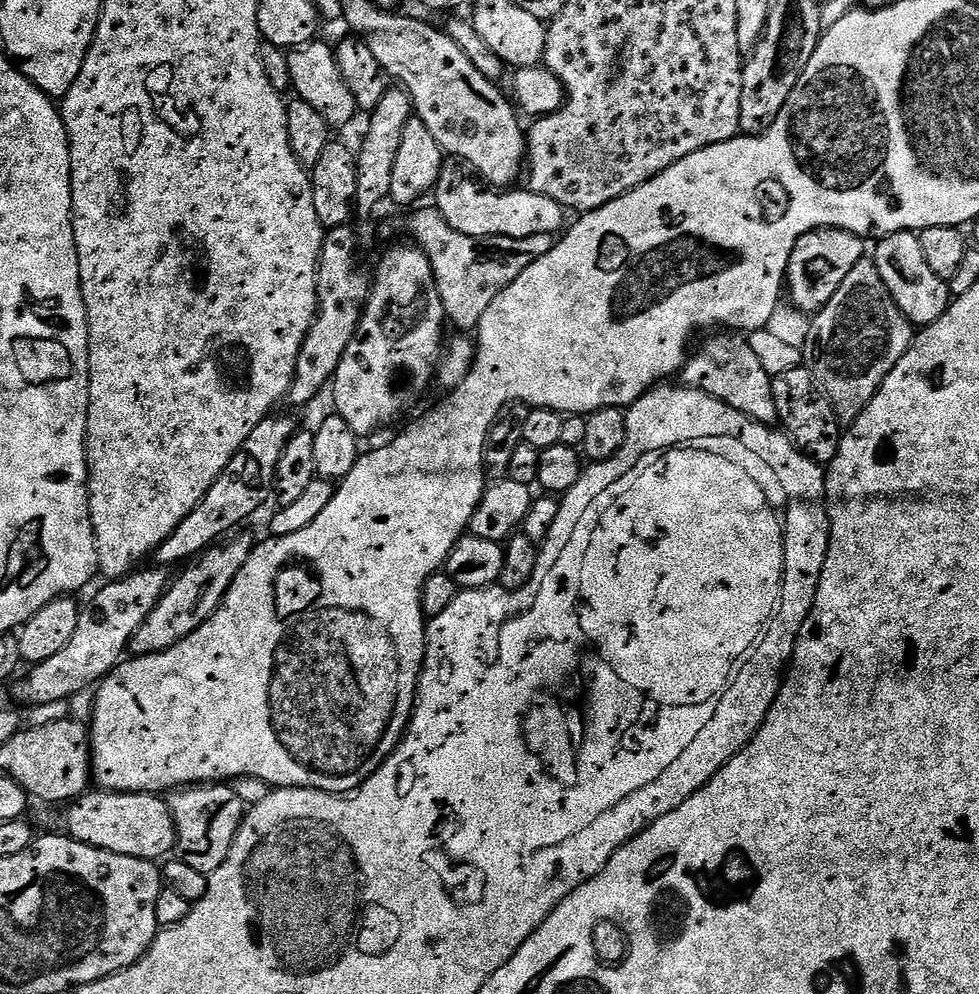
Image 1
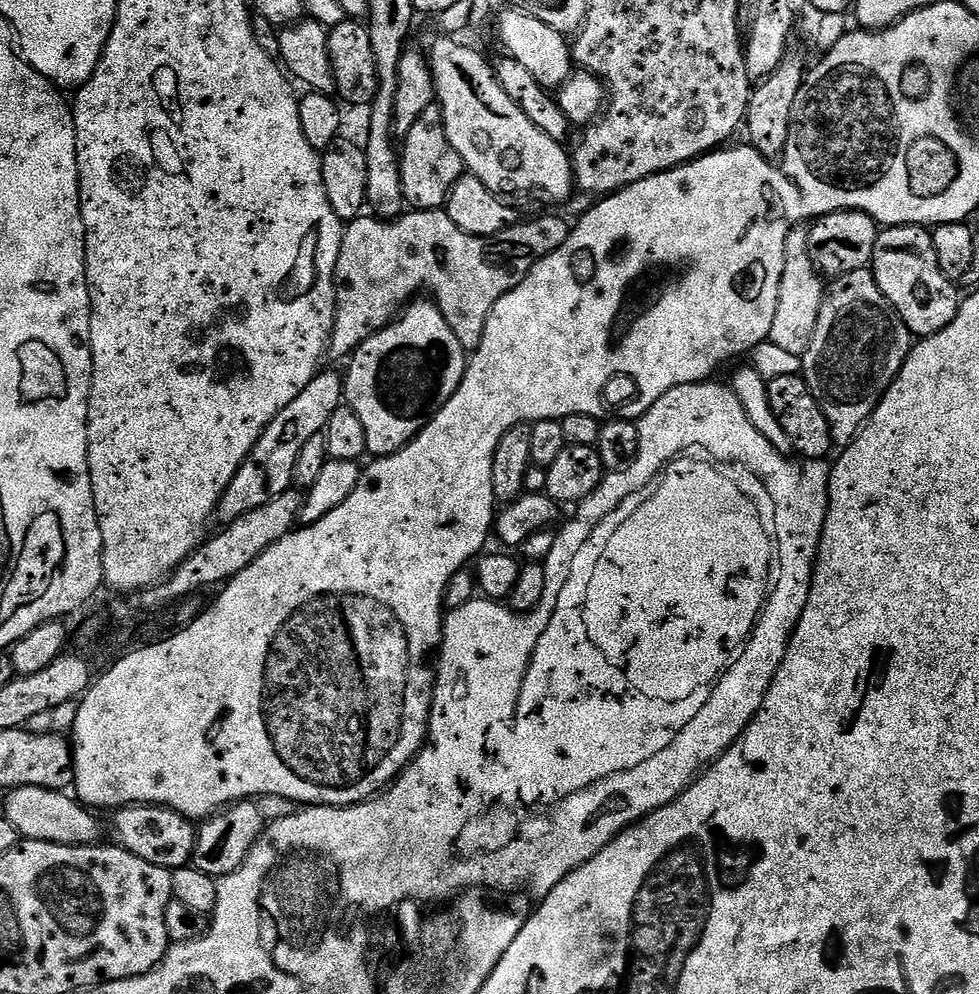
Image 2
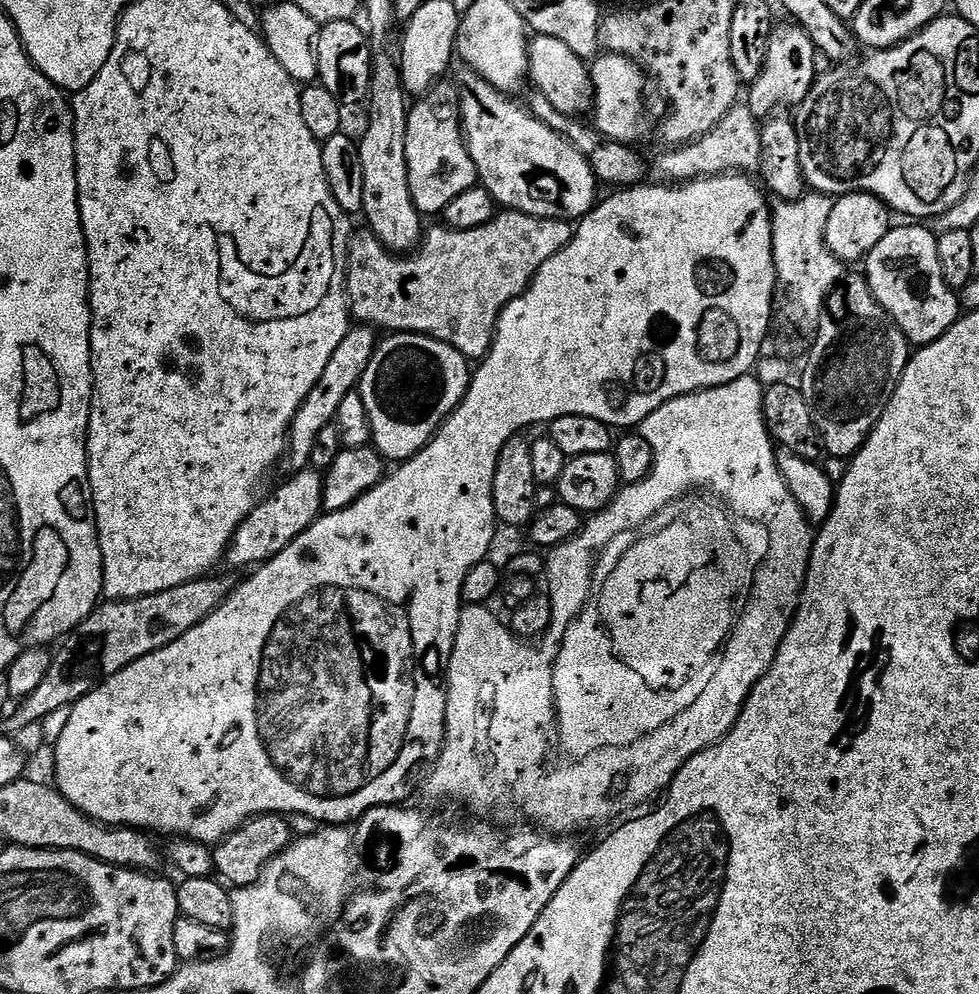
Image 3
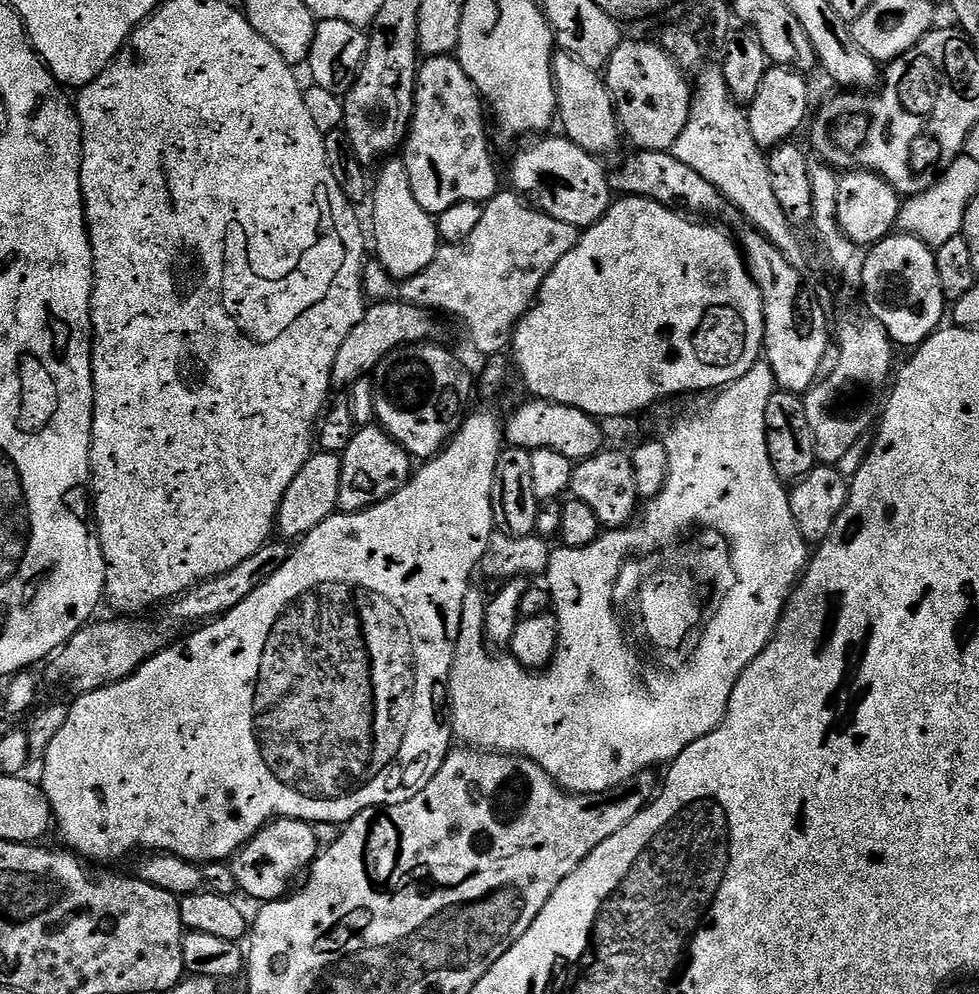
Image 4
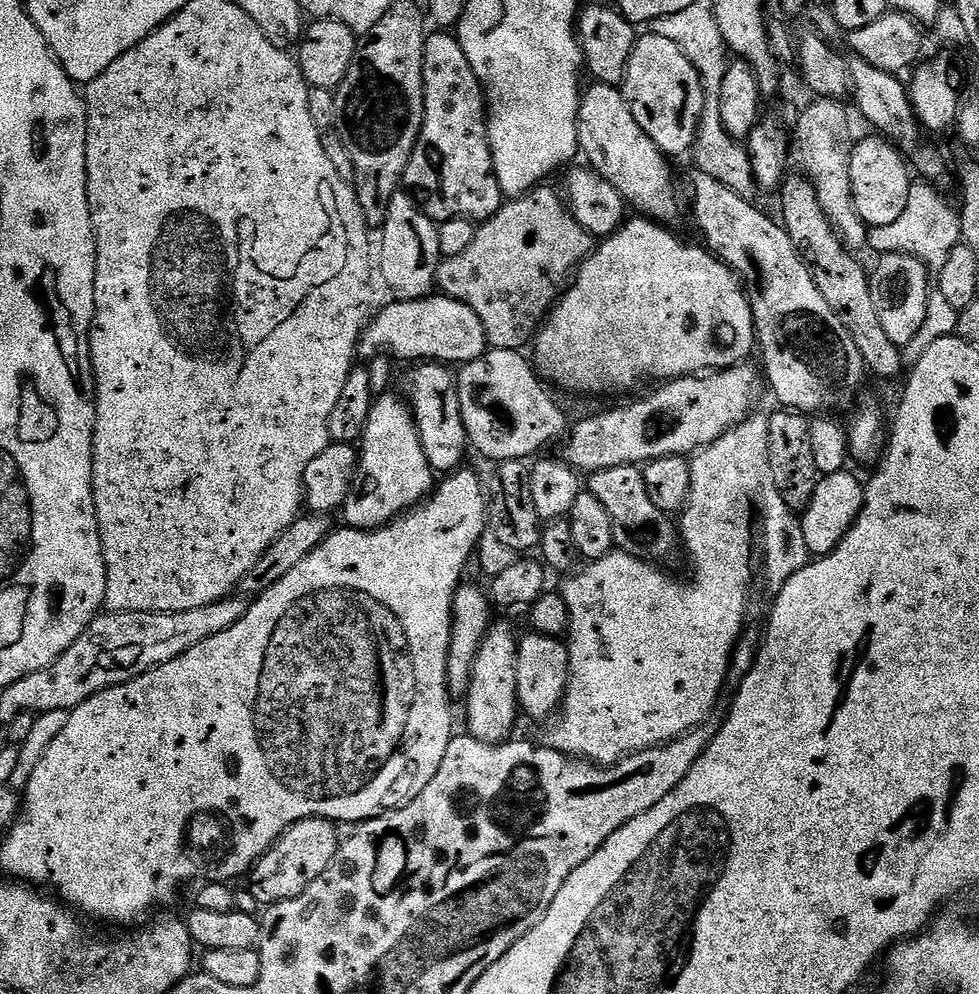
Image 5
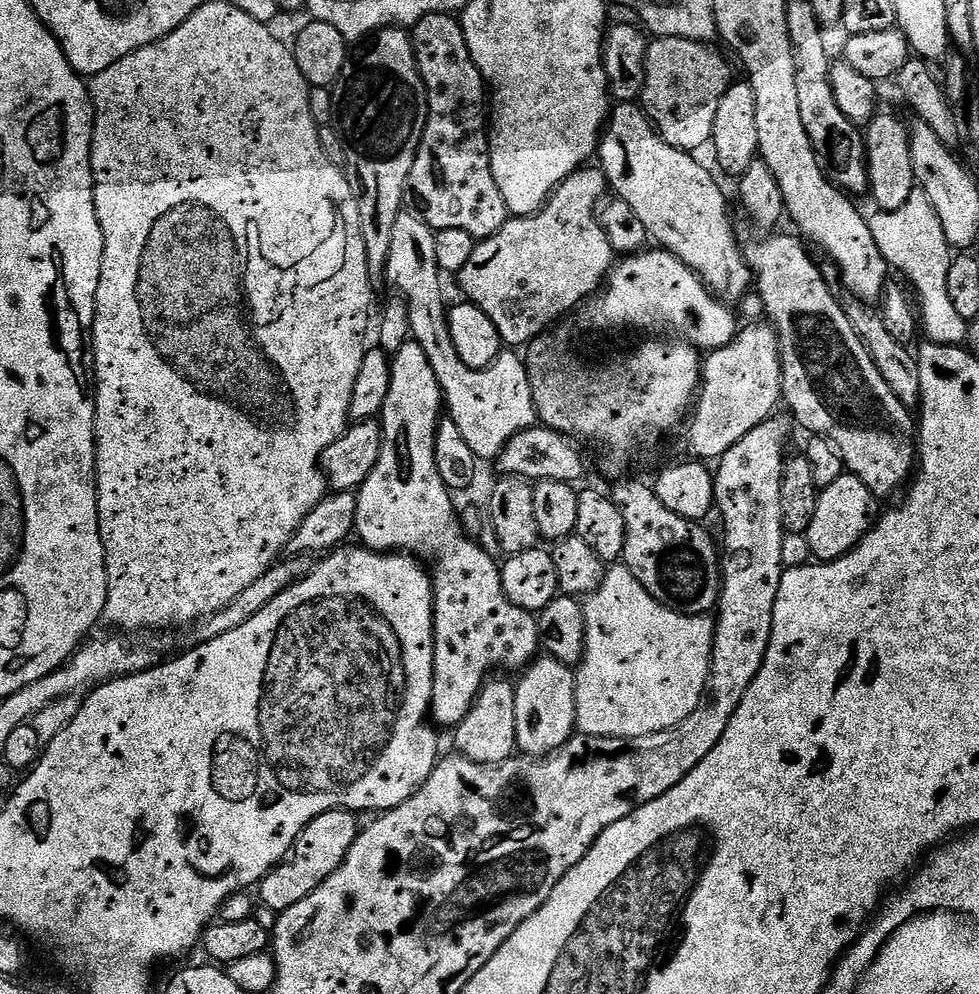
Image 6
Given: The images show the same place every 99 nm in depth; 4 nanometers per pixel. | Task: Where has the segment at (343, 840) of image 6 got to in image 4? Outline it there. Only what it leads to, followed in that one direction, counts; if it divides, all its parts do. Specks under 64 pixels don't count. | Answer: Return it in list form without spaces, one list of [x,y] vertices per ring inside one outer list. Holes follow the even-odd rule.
[[[277,818],[264,825],[256,836],[244,845],[242,851],[231,861],[230,867],[237,879],[241,893],[255,902],[283,900],[289,895],[288,887],[295,876],[303,877],[316,861],[321,851],[318,839],[314,838],[312,824],[306,820]]]

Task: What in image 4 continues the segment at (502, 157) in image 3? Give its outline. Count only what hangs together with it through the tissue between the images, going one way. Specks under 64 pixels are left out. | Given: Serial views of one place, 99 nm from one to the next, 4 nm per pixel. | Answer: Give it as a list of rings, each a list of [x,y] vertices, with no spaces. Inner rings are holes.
[[[549,135],[547,138],[540,138],[537,144],[532,144],[512,164],[511,187],[519,192],[533,208],[544,212],[550,218],[558,218],[558,222],[566,222],[570,226],[581,230],[596,224],[608,212],[608,207],[614,202],[612,187],[608,185],[608,172],[599,164],[593,153],[582,150],[573,140],[563,135]]]

